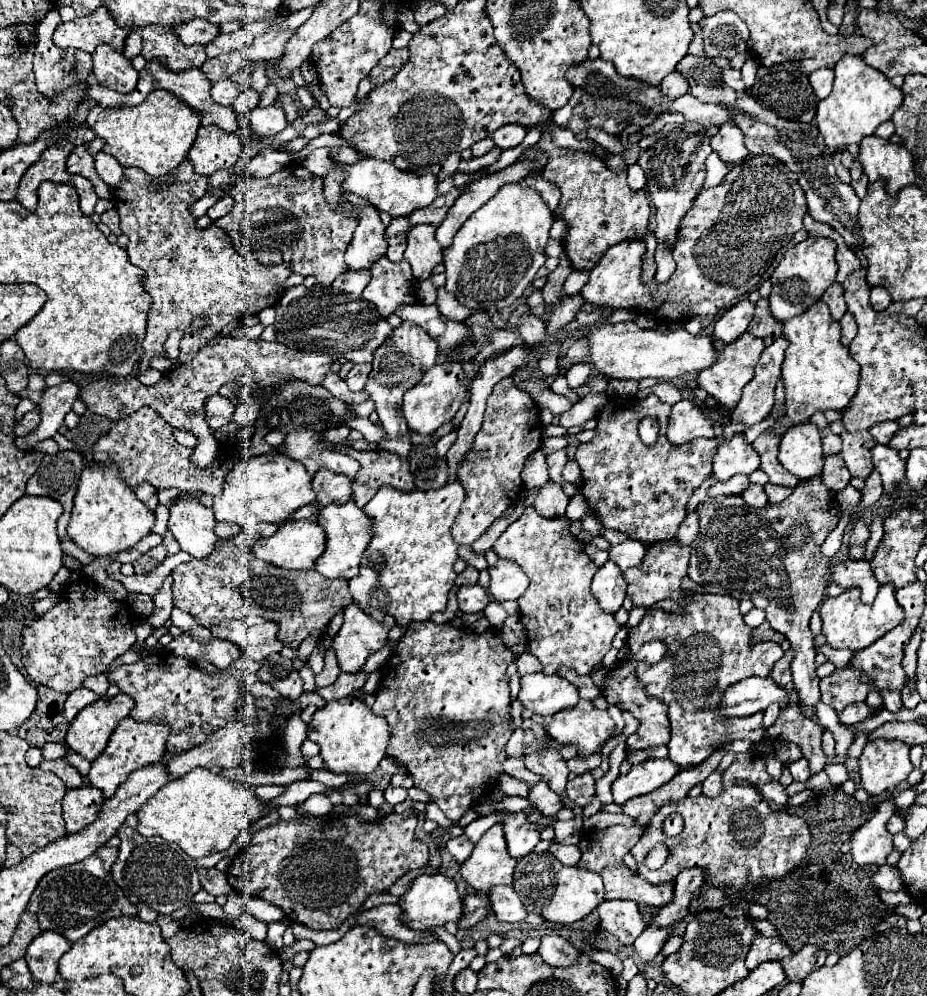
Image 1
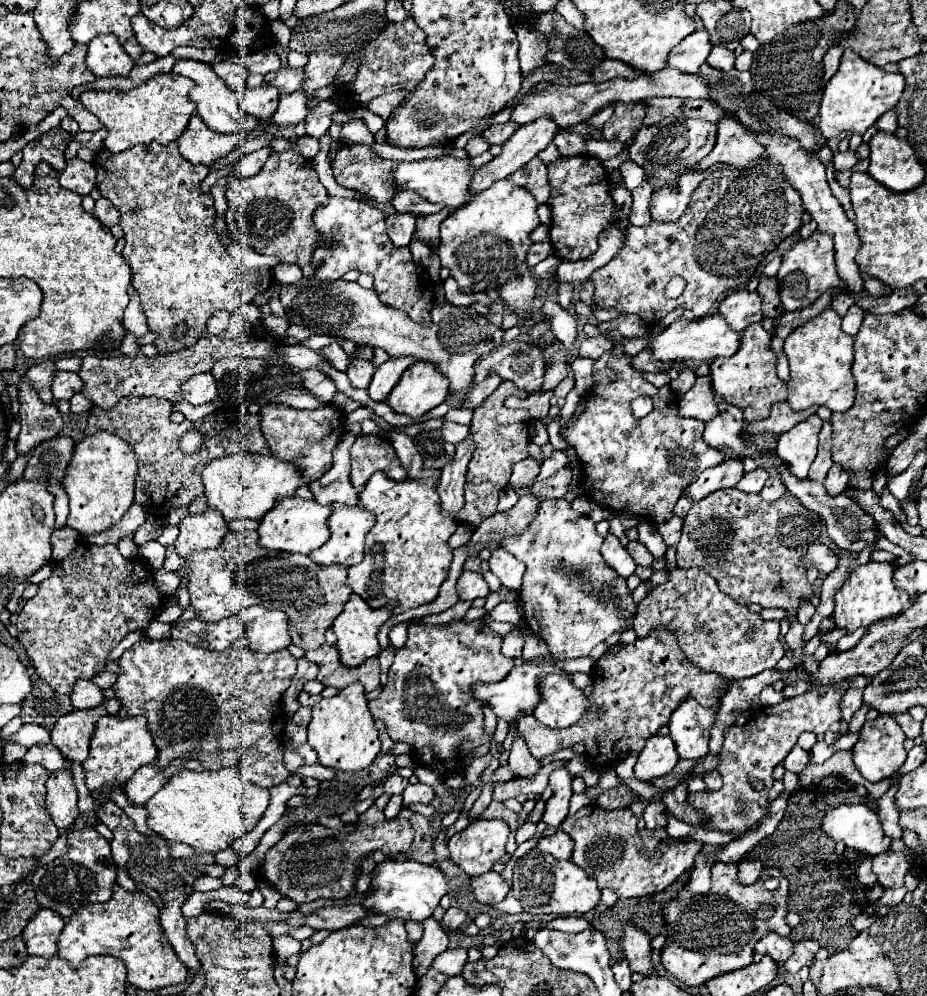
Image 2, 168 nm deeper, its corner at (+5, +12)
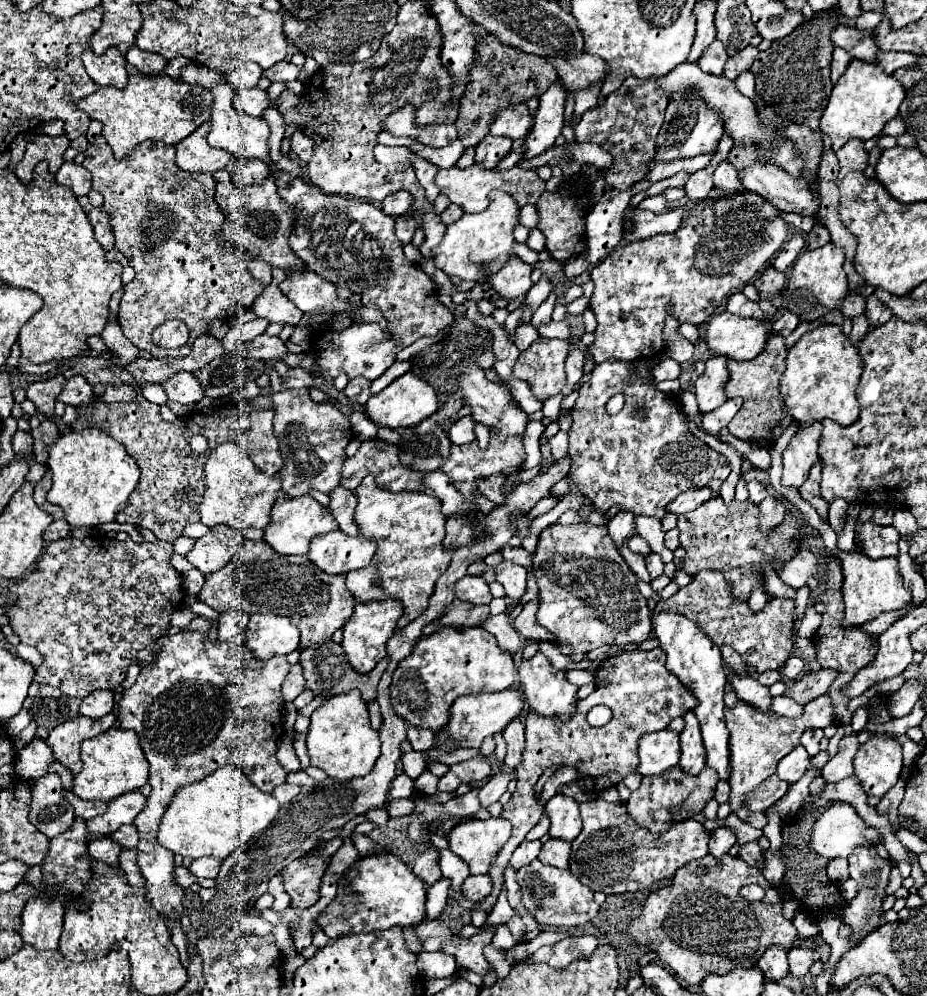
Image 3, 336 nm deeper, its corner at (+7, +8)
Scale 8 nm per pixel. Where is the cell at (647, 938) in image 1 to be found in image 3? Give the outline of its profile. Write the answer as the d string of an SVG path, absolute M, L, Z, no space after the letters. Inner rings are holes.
M717 829L709 841L709 853L719 861L735 845L735 835L729 829Z

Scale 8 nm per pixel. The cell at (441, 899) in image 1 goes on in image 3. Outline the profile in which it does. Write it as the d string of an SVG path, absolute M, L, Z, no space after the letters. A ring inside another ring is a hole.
M377 853L361 857L353 867L347 869L347 877L353 887L349 891L339 891L335 901L331 901L317 917L317 925L325 931L327 937L337 939L339 935L369 933L395 925L417 927L425 919L425 901L429 887L397 855Z

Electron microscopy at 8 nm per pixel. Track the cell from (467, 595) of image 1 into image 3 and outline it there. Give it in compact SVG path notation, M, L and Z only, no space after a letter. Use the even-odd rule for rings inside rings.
M465 575L461 581L457 581L455 595L457 595L457 599L473 603L473 605L487 605L493 599L485 579L473 577L473 575Z

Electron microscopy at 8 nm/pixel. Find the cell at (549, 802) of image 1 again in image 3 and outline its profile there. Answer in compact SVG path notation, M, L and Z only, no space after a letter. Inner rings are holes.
M511 721L511 725L503 729L503 737L507 741L505 763L509 767L517 767L523 759L523 751L525 751L525 733L523 731L525 729L523 729L521 721Z

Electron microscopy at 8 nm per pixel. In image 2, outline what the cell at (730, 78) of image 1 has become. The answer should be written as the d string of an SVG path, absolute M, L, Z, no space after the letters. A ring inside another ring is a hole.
M719 45L713 47L711 53L709 53L709 57L707 57L707 63L711 67L721 69L721 71L731 71L733 69L733 61L735 61L735 53L729 51L729 49L725 49L725 47L719 47Z

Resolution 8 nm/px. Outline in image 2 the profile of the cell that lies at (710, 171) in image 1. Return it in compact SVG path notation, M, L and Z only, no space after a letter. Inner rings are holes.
M693 171L693 173L685 173L679 177L677 189L671 189L671 185L661 185L653 191L651 197L651 219L655 221L677 221L685 209L687 203L691 199L691 193L697 189L697 185L705 179L707 171Z

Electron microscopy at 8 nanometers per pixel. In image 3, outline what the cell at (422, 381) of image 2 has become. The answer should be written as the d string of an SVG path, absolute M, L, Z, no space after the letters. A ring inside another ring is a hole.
M413 371L401 375L397 381L393 381L393 385L389 385L389 389L385 389L385 393L377 393L371 395L371 399L367 401L367 415L375 425L381 427L389 427L389 429L399 429L399 427L411 427L421 423L423 419L431 417L437 409L439 409L439 399L435 389L421 381L421 377Z

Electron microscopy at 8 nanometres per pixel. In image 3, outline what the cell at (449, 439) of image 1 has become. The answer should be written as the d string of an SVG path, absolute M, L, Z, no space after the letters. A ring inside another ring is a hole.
M465 415L465 417L459 419L459 421L455 421L455 423L451 425L449 433L447 433L449 439L451 439L451 443L453 443L453 445L465 445L465 443L471 443L471 441L475 439L473 425L475 425L475 421L473 421L469 415Z

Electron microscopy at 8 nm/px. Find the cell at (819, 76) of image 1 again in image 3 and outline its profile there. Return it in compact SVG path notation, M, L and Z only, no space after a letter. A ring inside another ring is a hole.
M835 47L833 61L831 61L831 83L835 83L843 75L843 69L849 65L849 61L851 61L851 55L845 49Z

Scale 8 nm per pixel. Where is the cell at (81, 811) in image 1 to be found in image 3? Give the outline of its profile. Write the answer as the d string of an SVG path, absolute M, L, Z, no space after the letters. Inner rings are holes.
M47 773L33 783L31 823L47 837L57 837L73 825L73 805L63 797L63 783L57 773Z

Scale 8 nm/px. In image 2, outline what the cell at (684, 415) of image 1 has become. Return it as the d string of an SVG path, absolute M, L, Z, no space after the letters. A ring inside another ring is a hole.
M711 375L697 377L695 385L685 395L681 395L679 413L683 417L693 417L699 421L709 421L719 413L715 391L711 389Z

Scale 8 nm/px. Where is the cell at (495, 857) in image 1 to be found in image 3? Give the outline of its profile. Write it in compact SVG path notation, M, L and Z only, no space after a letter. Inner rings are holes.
M471 819L467 823L459 823L447 835L449 849L461 857L473 875L489 873L491 865L497 859L497 853L505 845L511 835L509 821L501 819Z

